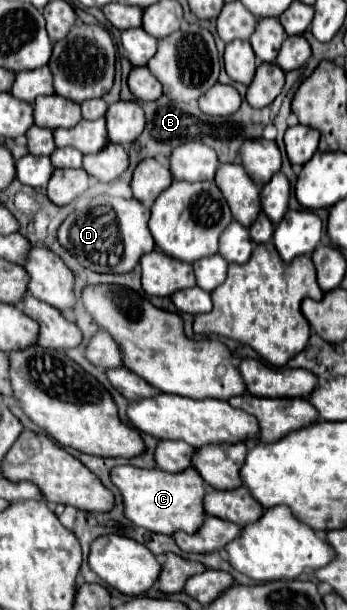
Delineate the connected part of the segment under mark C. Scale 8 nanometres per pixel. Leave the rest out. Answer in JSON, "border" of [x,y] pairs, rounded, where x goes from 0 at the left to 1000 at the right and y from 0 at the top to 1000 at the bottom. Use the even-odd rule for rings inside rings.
{"border":[[[340,764],[323,770],[323,790],[352,807],[363,849],[380,852],[392,862],[409,862],[432,872],[496,879],[513,869],[559,875],[588,859],[594,790],[559,767],[496,777],[461,767],[415,770],[392,764]]]}

